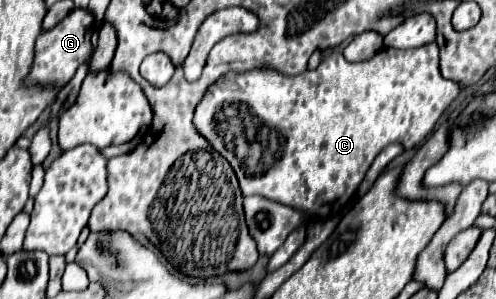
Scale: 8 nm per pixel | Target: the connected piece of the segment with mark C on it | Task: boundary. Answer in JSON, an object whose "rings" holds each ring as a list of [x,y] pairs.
{"rings":[[[431,43],[417,49],[383,47],[375,53],[375,57],[363,63],[349,63],[341,53],[331,53],[315,71],[305,71],[295,77],[285,77],[267,69],[253,69],[241,75],[231,73],[209,87],[203,101],[195,109],[193,123],[197,131],[213,145],[213,149],[227,157],[239,179],[243,197],[261,195],[275,203],[293,207],[309,219],[319,219],[319,213],[334,216],[352,201],[369,165],[385,145],[397,141],[405,149],[417,147],[431,133],[445,107],[459,95],[459,85],[443,79],[437,67],[439,49],[435,43]]]}

